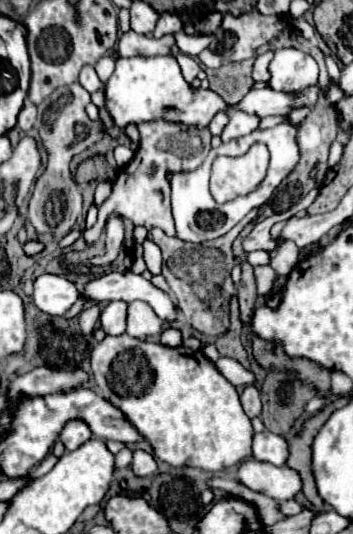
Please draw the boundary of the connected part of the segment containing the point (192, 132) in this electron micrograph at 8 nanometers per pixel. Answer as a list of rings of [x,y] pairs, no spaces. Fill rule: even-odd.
[[[166,119],[138,123],[138,131],[140,131],[140,149],[136,151],[134,159],[118,171],[114,179],[112,195],[98,209],[96,225],[82,231],[86,245],[92,245],[94,241],[98,241],[100,233],[106,227],[106,219],[112,213],[124,219],[130,219],[134,225],[142,225],[146,229],[156,225],[170,237],[176,233],[172,211],[170,211],[170,185],[166,181],[166,171],[172,171],[172,173],[190,171],[196,165],[200,165],[202,163],[200,155],[208,153],[210,149],[208,139],[212,137],[212,133],[208,127],[198,129],[198,127],[188,127],[184,123],[170,123]]]

